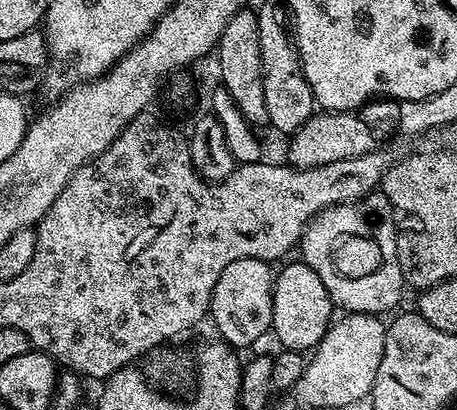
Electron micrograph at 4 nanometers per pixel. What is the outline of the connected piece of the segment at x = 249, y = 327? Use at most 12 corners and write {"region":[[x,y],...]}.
{"region":[[269,263],[222,268],[210,322],[233,348],[272,329]]}

